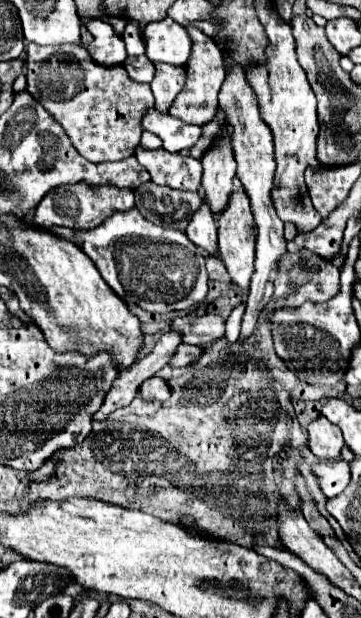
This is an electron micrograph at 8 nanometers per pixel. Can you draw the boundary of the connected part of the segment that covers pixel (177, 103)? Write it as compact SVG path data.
M186 27L186 31L190 33L190 39L192 39L190 61L184 67L186 85L184 85L182 93L178 93L178 97L174 99L174 103L170 107L170 115L180 119L180 121L184 121L184 123L206 125L206 121L212 121L212 117L214 117L214 113L218 109L218 91L220 91L222 81L224 81L222 53L216 47L216 43L208 35L198 31L196 27Z

